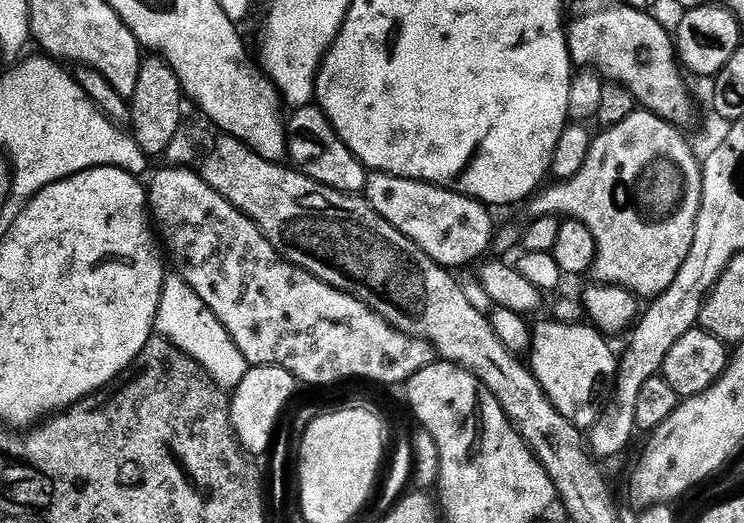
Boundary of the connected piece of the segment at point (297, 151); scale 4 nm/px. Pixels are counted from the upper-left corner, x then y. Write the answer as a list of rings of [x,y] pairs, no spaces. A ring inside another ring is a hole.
[[[318,106],[298,108],[286,120],[288,155],[291,167],[304,173],[309,179],[325,184],[339,192],[360,194],[367,189],[369,173],[360,159],[344,145],[342,138],[334,130],[328,115]]]

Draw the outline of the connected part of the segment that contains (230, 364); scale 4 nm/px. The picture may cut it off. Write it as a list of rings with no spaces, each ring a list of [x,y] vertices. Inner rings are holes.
[[[178,274],[164,281],[164,295],[160,297],[160,310],[156,313],[155,331],[172,344],[176,344],[193,360],[197,360],[214,378],[214,382],[225,390],[234,390],[246,378],[249,364],[234,346],[230,334],[218,322],[218,318],[198,298],[198,294]]]

